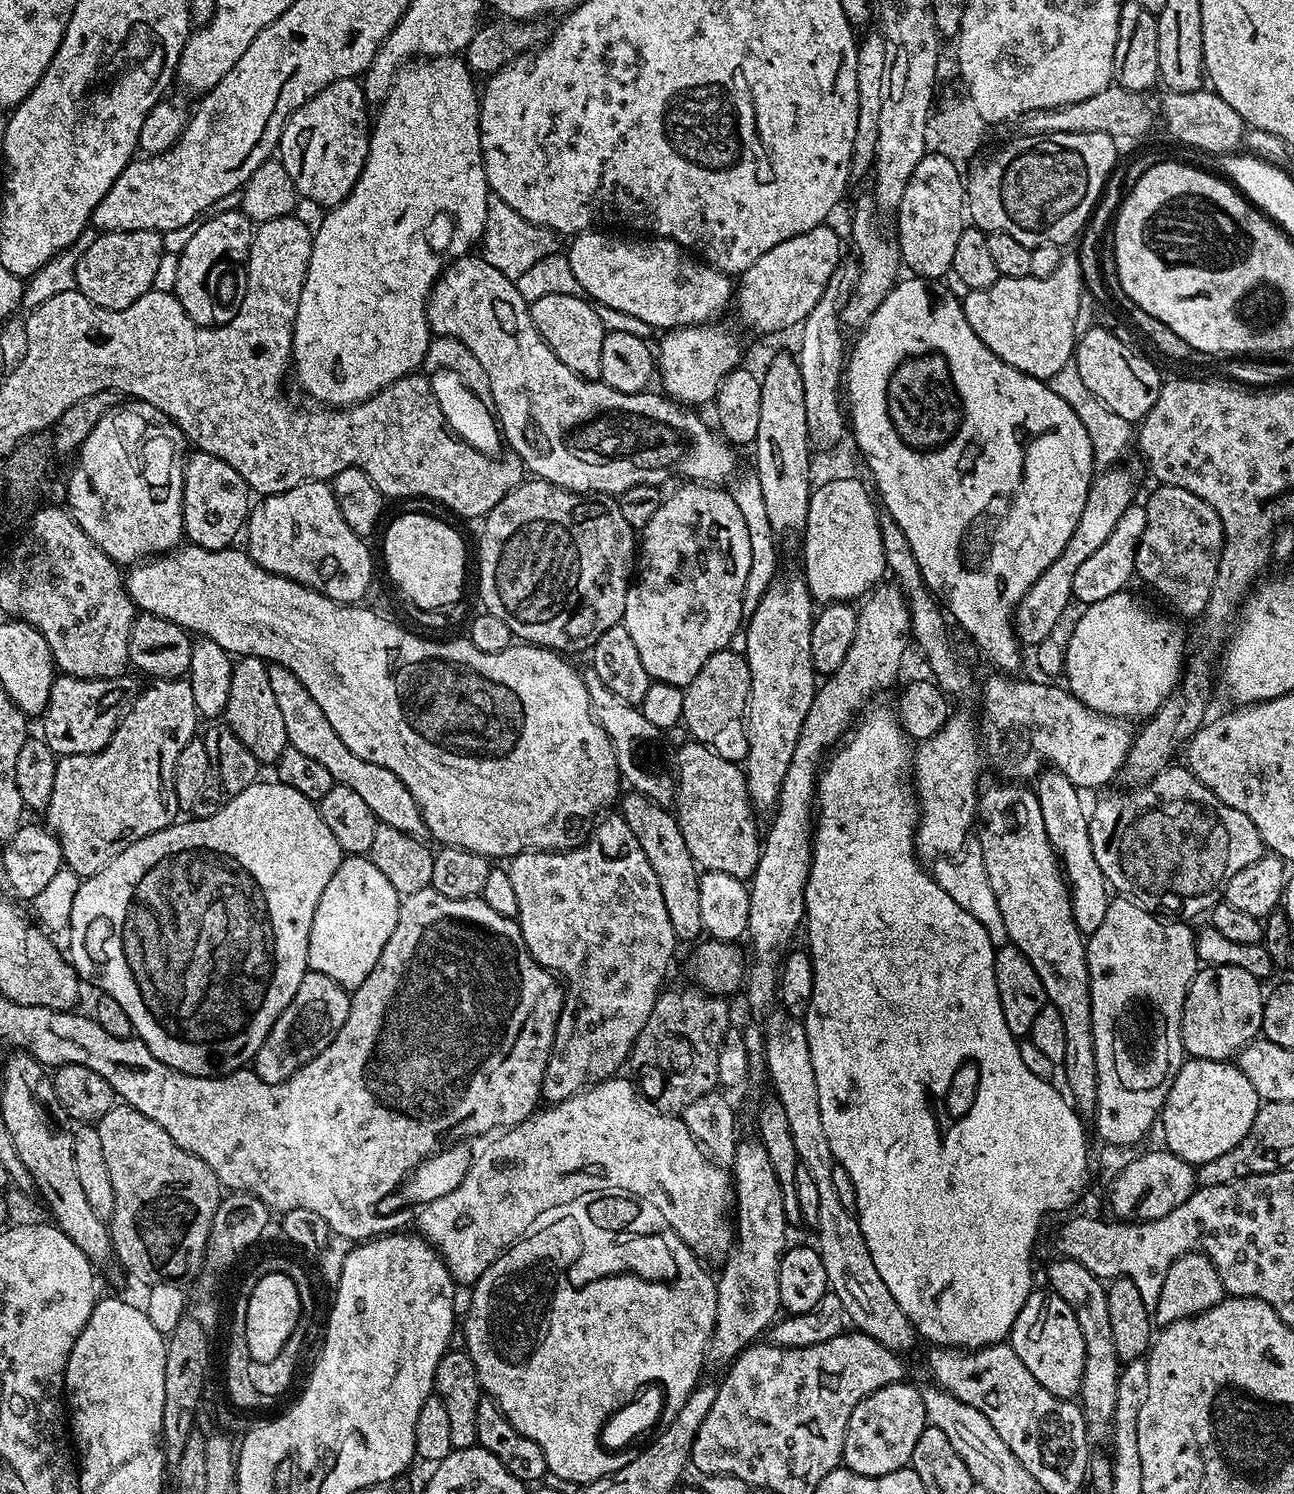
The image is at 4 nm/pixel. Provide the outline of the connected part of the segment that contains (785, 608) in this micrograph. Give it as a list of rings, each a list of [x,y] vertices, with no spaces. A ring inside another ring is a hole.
[[[777,578],[747,617],[742,632],[746,642],[742,655],[750,670],[746,713],[748,755],[744,757],[742,767],[748,783],[748,797],[756,810],[775,809],[786,770],[790,770],[794,758],[794,746],[798,746],[802,722],[806,722],[806,714],[810,714],[810,706],[816,697],[818,673],[810,658],[813,619],[814,601],[803,579]]]

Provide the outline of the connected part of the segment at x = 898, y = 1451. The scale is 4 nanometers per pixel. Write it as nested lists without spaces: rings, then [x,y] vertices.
[[[897,1382],[889,1388],[874,1390],[874,1394],[854,1406],[848,1423],[848,1437],[844,1439],[843,1459],[851,1472],[863,1476],[881,1476],[909,1467],[918,1434],[922,1434],[926,1421],[921,1389],[907,1384]]]

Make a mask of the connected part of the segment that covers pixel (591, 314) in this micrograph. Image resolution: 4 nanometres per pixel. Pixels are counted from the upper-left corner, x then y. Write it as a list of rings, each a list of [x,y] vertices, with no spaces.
[[[546,294],[546,298],[538,298],[538,302],[530,307],[534,326],[550,350],[554,350],[554,354],[558,354],[558,358],[562,358],[562,362],[579,376],[587,380],[597,379],[602,370],[602,338],[606,331],[599,311],[580,294]]]

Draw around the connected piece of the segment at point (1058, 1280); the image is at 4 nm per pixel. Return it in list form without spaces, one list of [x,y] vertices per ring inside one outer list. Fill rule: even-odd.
[[[1056,1258],[1048,1268],[1048,1284],[1051,1291],[1056,1292],[1074,1310],[1074,1318],[1078,1318],[1078,1327],[1082,1329],[1082,1342],[1086,1342],[1086,1366],[1082,1376],[1082,1386],[1078,1393],[1078,1403],[1084,1410],[1084,1421],[1089,1441],[1093,1445],[1105,1443],[1112,1434],[1114,1406],[1118,1398],[1118,1378],[1122,1361],[1114,1350],[1114,1334],[1110,1334],[1110,1310],[1106,1306],[1105,1281],[1099,1280],[1082,1262],[1074,1262],[1067,1258]]]

